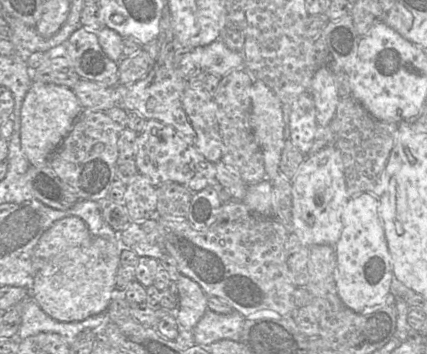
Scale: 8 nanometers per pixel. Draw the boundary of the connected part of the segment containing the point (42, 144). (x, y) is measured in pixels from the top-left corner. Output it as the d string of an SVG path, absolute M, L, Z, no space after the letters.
M32 82L21 108L21 144L31 166L48 164L50 157L69 134L82 111L79 99L69 87Z

